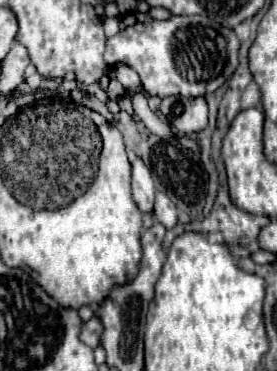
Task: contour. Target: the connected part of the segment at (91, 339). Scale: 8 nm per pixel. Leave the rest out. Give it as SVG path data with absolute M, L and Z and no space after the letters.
M93 316L91 320L83 322L79 338L81 338L81 342L85 342L87 346L95 348L95 346L99 346L99 342L101 342L101 332L103 332L101 322L99 322L99 318L97 318L97 316Z

